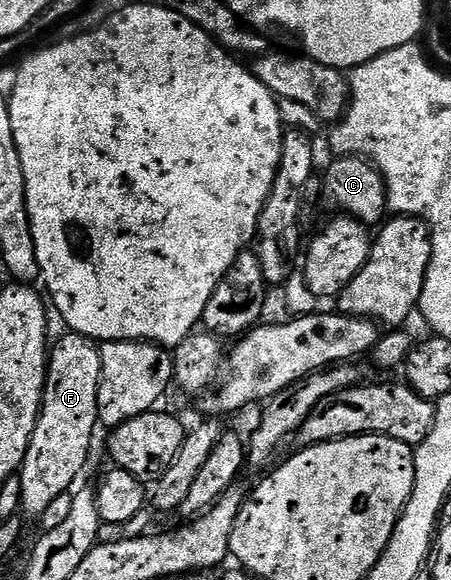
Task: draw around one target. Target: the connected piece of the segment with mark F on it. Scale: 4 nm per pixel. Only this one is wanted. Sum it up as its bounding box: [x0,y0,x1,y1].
[18,332,102,520]

